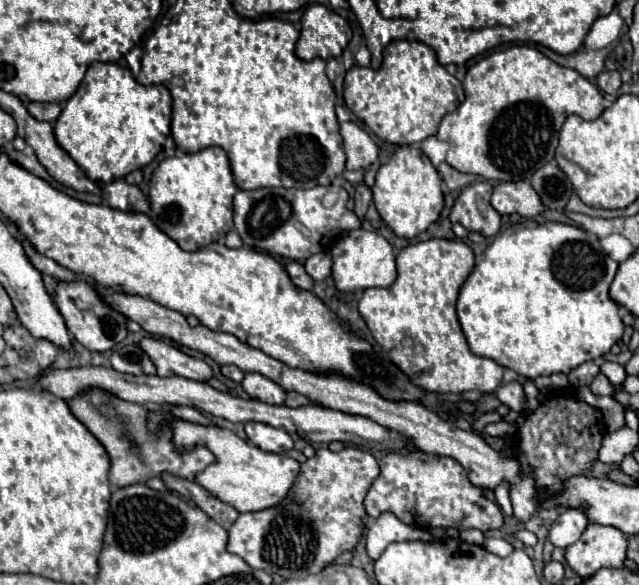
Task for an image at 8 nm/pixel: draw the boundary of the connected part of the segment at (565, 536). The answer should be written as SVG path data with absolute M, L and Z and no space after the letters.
M567 508L553 522L553 528L549 532L549 540L553 542L553 546L567 548L567 546L571 546L573 542L577 542L581 538L587 524L589 524L587 508Z

